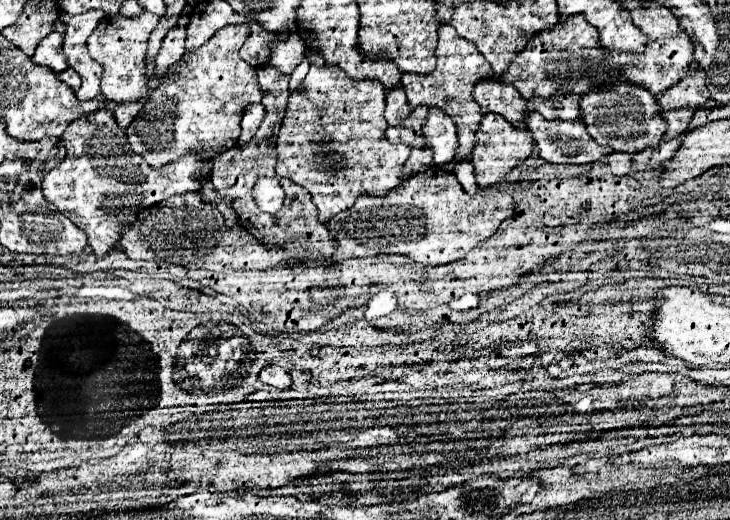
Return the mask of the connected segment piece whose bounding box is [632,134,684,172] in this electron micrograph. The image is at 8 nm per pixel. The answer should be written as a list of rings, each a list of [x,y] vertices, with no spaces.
[[[684,134],[670,140],[670,142],[662,142],[660,146],[656,148],[648,148],[644,152],[638,152],[638,154],[632,154],[632,162],[634,162],[634,170],[636,172],[646,172],[646,170],[652,170],[656,166],[660,166],[662,162],[670,160],[670,156],[674,156],[674,152],[678,150],[680,142],[682,142]]]

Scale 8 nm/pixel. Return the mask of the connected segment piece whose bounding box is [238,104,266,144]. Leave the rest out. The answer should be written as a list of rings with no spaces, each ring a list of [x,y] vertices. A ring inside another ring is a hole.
[[[252,104],[252,106],[246,108],[244,118],[242,118],[242,134],[240,134],[240,138],[238,138],[238,144],[248,144],[248,142],[254,138],[254,134],[256,134],[256,130],[258,130],[258,126],[262,124],[262,118],[264,118],[264,116],[266,116],[264,106]]]

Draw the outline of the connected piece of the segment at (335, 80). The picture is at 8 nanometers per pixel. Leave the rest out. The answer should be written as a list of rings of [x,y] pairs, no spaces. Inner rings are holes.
[[[316,50],[306,52],[310,60],[310,72],[304,78],[304,92],[290,92],[290,102],[286,108],[286,116],[282,120],[282,128],[278,134],[276,150],[278,150],[278,166],[276,174],[280,178],[290,178],[292,182],[316,192],[318,186],[326,184],[326,196],[312,198],[317,207],[319,221],[326,224],[335,215],[343,210],[348,210],[358,196],[372,194],[384,196],[400,182],[400,172],[404,162],[408,160],[410,146],[406,144],[392,144],[386,140],[388,122],[384,120],[384,96],[386,90],[378,80],[362,80],[354,82],[346,76],[344,70],[332,68],[318,56]],[[308,140],[332,140],[338,142],[338,150],[332,150],[332,142],[322,144],[308,144]]]

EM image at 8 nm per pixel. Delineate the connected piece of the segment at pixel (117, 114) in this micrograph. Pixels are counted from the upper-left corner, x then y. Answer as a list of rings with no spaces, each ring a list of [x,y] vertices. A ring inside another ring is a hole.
[[[128,102],[128,104],[116,104],[114,106],[114,118],[118,122],[118,126],[122,130],[128,128],[128,124],[132,124],[132,120],[138,116],[138,112],[142,110],[142,102]]]

